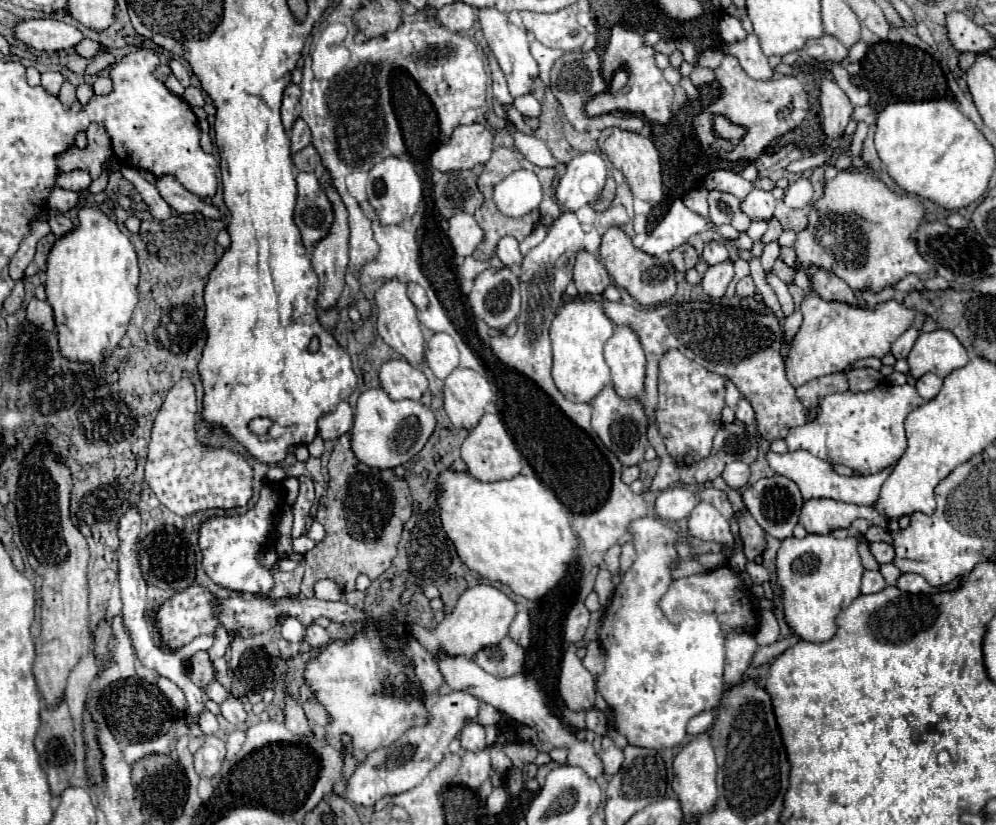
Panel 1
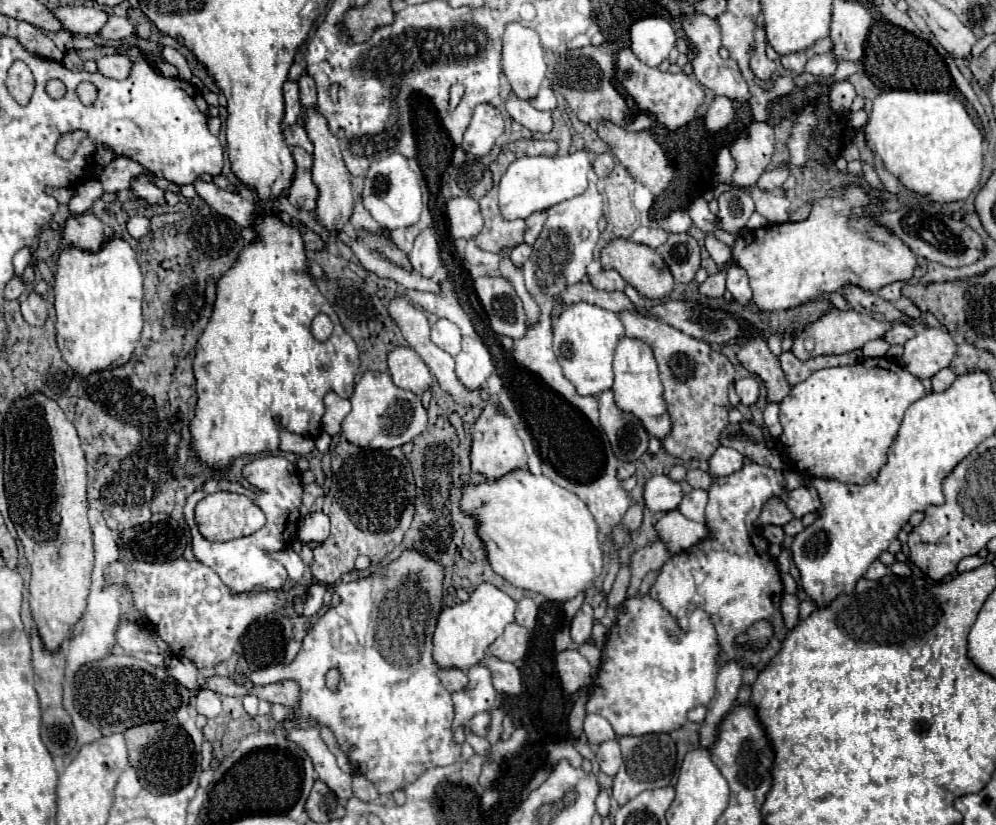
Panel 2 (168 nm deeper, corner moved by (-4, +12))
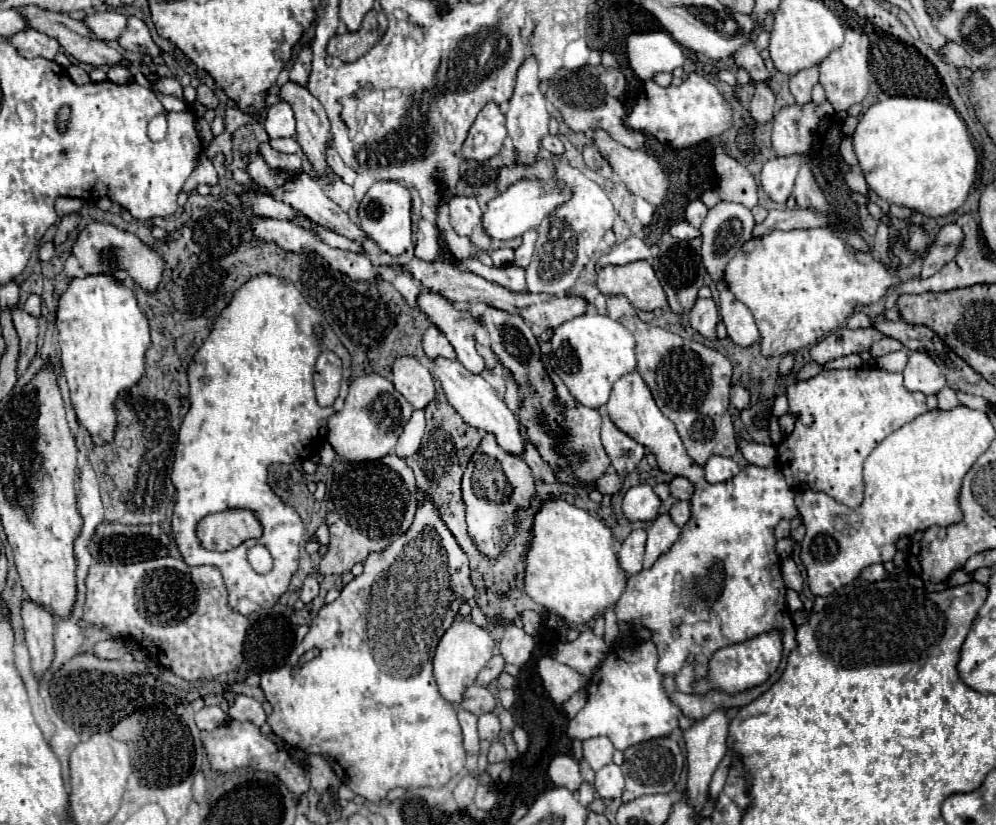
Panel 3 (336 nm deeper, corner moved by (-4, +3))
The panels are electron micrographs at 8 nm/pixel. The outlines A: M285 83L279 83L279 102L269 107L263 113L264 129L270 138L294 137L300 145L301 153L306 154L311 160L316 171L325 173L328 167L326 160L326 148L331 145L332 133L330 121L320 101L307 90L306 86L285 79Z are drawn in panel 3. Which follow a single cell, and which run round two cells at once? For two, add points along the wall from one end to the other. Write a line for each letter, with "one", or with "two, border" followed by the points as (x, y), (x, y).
A: two, border (280, 101), (283, 100), (293, 112), (296, 137)

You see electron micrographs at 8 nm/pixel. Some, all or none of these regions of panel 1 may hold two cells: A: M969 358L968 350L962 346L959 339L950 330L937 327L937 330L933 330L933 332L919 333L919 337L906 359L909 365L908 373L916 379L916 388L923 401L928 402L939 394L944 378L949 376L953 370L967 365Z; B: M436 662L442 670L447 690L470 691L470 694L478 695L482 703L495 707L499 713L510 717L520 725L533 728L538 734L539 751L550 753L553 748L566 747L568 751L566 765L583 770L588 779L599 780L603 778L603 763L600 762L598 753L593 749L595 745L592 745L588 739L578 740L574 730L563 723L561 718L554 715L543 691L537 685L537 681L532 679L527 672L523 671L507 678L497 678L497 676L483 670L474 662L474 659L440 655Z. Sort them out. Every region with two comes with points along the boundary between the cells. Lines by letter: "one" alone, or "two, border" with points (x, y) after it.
A: two, border (943, 378), (935, 373), (928, 372), (916, 379)
B: one

